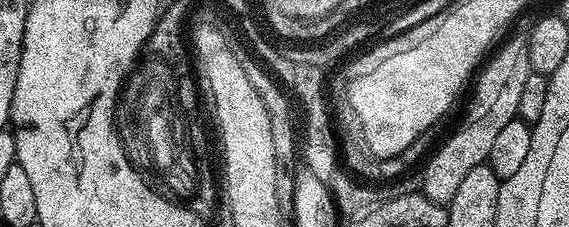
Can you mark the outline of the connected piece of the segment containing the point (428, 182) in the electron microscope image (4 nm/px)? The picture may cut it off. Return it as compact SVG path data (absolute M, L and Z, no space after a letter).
M521 36L513 37L505 46L503 45L488 58L487 64L480 70L481 78L479 78L480 73L476 78L476 81L478 80L478 99L489 102L458 133L451 134L442 143L441 150L437 154L434 152L424 162L425 174L421 177L419 189L437 205L448 206L449 202L453 200L455 191L459 191L459 187L462 186L463 179L475 167L488 162L489 152L495 144L495 139L499 136L499 131L503 131L503 127L507 127L507 123L511 123L518 116L517 108L519 99L523 96L523 85L527 83L531 72L529 42L524 36Z

